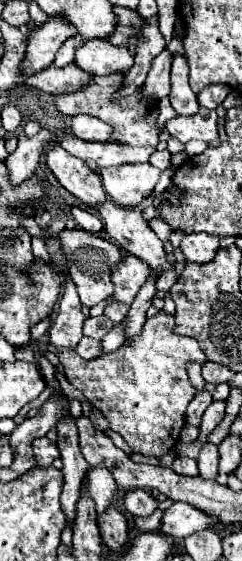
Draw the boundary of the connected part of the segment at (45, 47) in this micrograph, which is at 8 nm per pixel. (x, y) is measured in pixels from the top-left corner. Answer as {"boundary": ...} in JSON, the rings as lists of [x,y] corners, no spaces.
{"boundary":[[[49,18],[43,26],[31,30],[27,36],[25,58],[21,62],[21,74],[29,78],[31,74],[39,74],[39,70],[45,70],[47,66],[51,66],[59,46],[69,36],[75,36],[75,34],[77,30],[73,24],[67,24],[57,18]]]}

